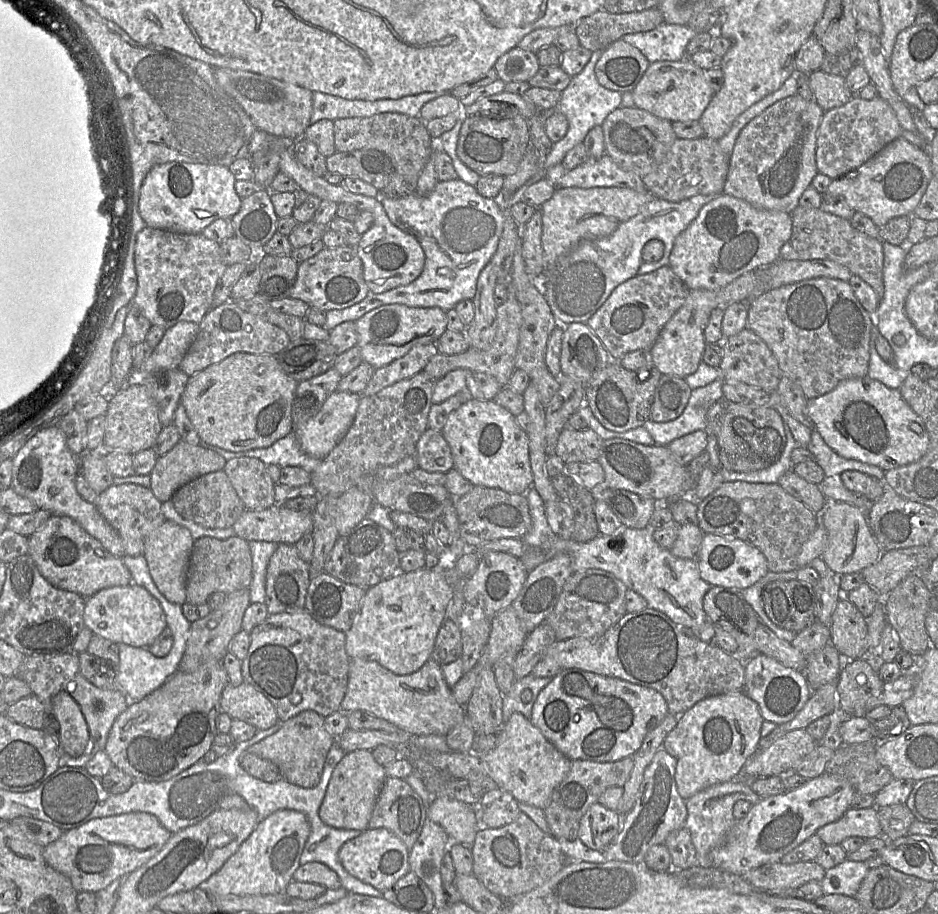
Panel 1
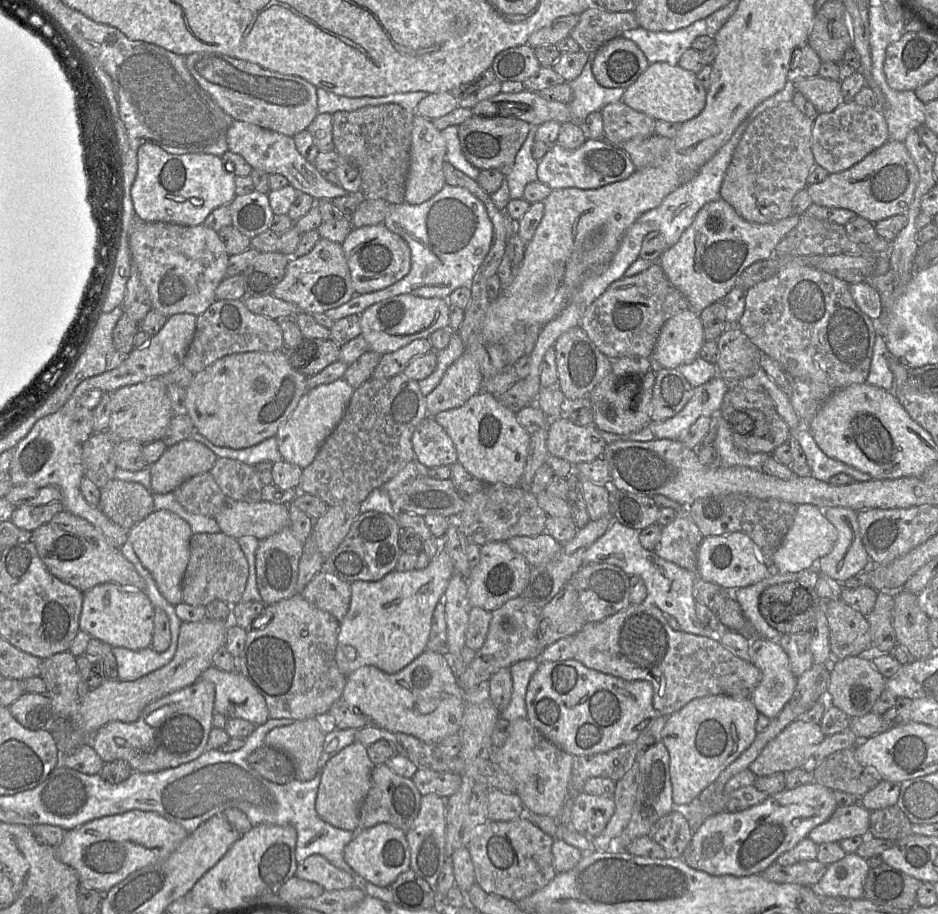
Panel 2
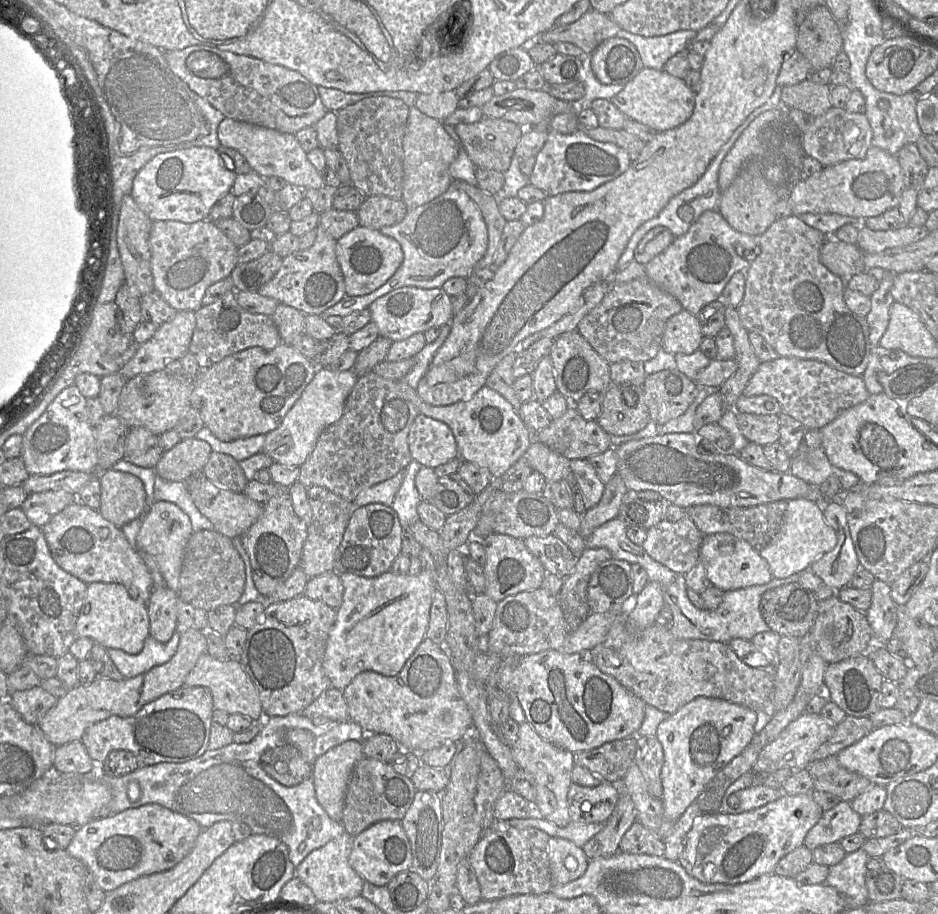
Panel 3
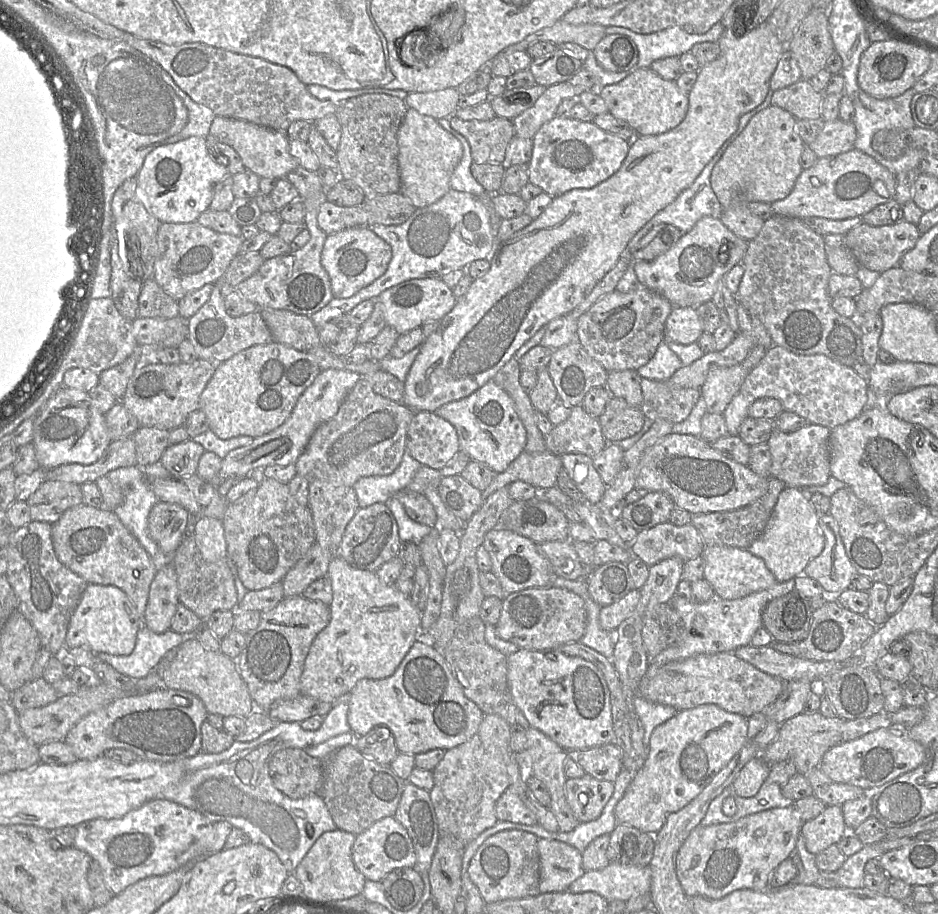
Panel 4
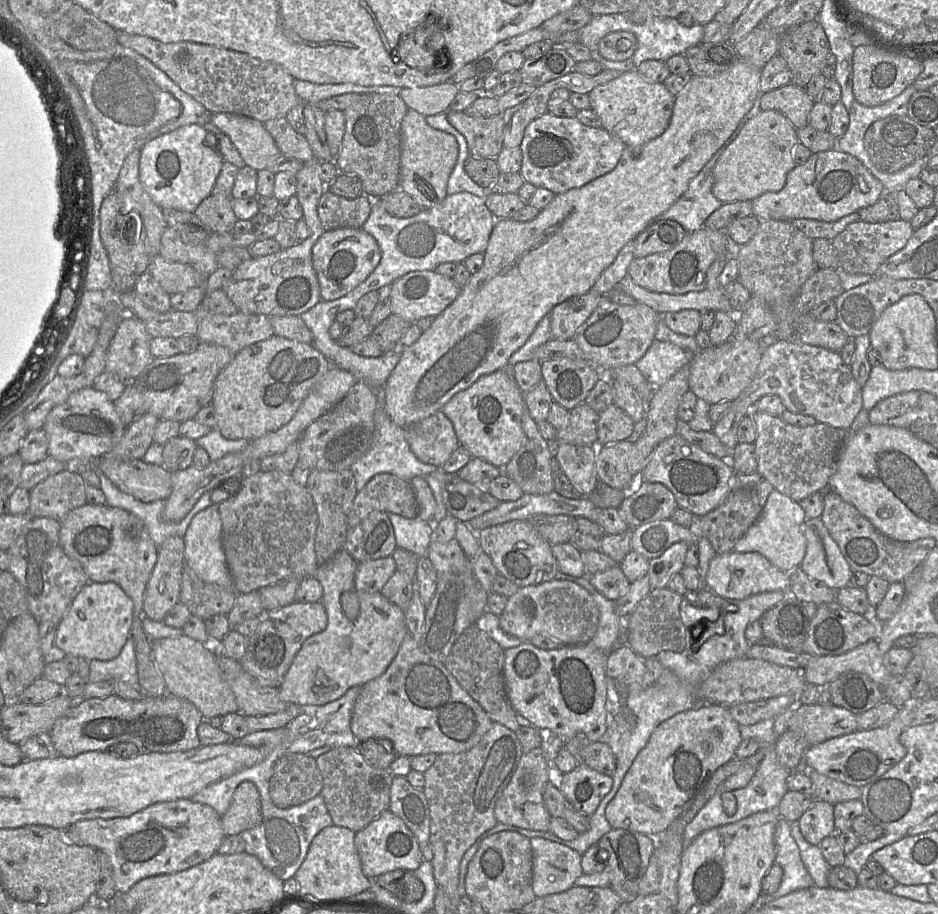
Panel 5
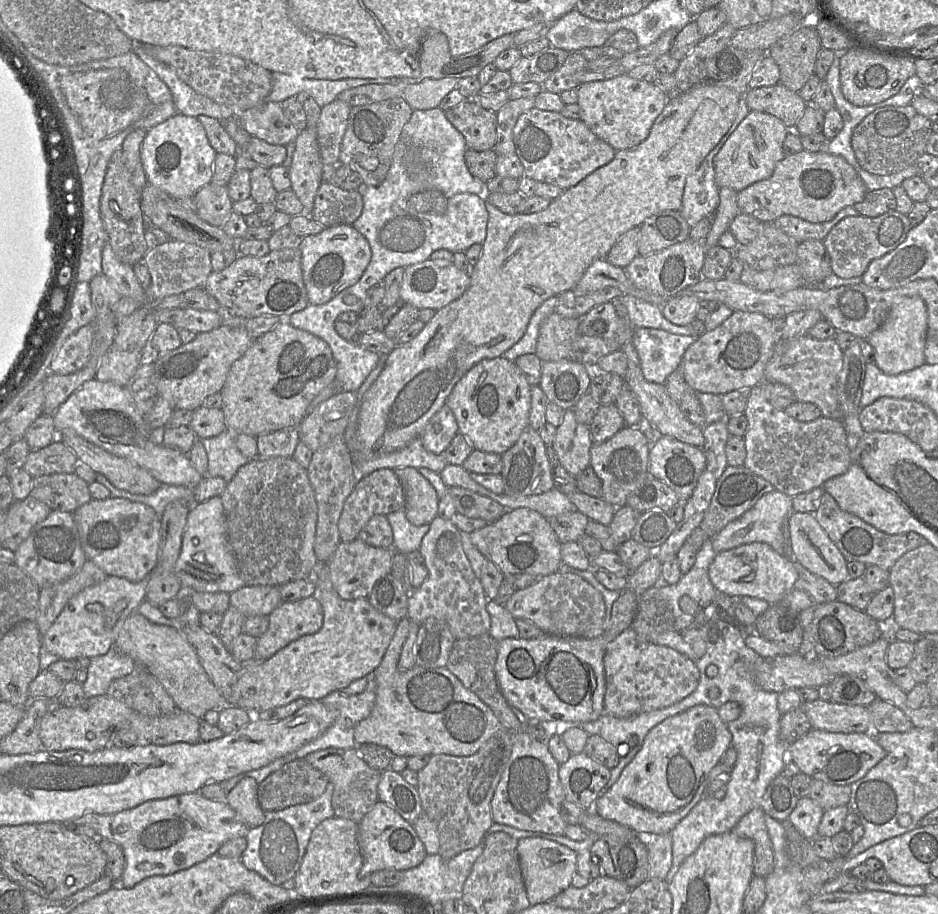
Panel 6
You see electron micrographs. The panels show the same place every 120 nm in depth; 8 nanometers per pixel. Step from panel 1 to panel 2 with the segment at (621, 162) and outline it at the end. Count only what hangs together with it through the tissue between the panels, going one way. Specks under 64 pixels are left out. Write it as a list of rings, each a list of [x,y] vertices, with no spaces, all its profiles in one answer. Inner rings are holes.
[[[622,101],[601,109],[603,138],[613,146],[622,146],[632,139],[655,135],[655,120],[627,106]]]

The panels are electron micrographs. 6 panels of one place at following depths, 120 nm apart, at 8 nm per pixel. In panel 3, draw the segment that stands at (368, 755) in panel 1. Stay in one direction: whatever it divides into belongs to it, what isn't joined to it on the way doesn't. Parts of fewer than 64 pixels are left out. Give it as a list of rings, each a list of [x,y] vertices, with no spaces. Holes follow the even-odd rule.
[[[360,741],[343,742],[316,758],[313,764],[312,778],[316,797],[326,813],[335,821],[341,822],[345,796],[350,775],[356,763],[364,757],[363,745]]]

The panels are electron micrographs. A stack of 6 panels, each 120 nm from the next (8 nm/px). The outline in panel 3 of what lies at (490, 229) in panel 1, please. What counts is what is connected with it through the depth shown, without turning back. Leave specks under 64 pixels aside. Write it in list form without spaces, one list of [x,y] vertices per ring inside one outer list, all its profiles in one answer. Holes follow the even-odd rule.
[[[451,186],[432,201],[408,210],[404,219],[393,226],[381,228],[380,233],[394,238],[403,251],[403,262],[388,281],[363,296],[345,296],[320,316],[345,317],[354,311],[369,308],[378,298],[405,286],[423,289],[442,288],[452,277],[467,278],[488,248],[488,230],[476,203],[463,191]]]

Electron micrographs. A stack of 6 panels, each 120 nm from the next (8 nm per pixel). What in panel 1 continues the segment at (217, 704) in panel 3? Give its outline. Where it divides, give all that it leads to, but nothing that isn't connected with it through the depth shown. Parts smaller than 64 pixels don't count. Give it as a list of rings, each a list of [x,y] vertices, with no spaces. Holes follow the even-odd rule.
[[[228,684],[221,695],[220,707],[233,720],[241,720],[265,730],[279,722],[273,703],[251,684]]]

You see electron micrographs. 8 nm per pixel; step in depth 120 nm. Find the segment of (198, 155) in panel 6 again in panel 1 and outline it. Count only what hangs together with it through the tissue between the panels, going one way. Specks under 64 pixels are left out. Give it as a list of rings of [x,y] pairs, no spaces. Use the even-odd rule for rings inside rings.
[[[186,162],[155,165],[140,190],[139,211],[146,226],[178,233],[201,233],[219,218],[232,218],[242,198],[235,190],[236,178],[229,167]]]

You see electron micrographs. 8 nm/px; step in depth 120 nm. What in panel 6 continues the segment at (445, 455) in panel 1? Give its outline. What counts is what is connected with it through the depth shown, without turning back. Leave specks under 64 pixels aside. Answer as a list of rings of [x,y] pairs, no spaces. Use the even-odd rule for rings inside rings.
[[[447,404],[434,414],[419,435],[423,447],[434,454],[443,453],[459,432],[457,420]]]

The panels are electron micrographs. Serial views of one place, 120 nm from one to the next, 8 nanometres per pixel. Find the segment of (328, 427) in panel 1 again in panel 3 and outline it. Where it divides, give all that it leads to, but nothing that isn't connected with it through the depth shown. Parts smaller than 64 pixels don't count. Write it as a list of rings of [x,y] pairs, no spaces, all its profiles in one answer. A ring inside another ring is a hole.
[[[318,368],[314,378],[288,411],[280,426],[265,435],[261,453],[283,466],[300,467],[313,451],[321,432],[342,417],[345,402],[358,378],[353,370],[338,372]]]

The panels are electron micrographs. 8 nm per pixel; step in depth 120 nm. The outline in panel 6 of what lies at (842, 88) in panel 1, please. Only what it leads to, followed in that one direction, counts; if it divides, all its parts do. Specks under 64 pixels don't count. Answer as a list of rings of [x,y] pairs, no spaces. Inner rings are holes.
[[[779,83],[749,89],[745,94],[745,101],[750,111],[774,115],[787,128],[793,129],[807,107],[807,103],[799,96],[798,92],[794,92]]]

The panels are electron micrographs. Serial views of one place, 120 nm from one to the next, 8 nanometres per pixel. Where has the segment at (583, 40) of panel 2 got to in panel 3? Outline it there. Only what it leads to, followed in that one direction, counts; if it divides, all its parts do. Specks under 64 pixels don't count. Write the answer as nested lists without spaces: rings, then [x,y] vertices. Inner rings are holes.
[[[588,10],[577,21],[564,25],[554,25],[538,37],[550,43],[569,42],[578,46],[585,54],[591,54],[605,40],[615,37],[620,27],[608,14]]]

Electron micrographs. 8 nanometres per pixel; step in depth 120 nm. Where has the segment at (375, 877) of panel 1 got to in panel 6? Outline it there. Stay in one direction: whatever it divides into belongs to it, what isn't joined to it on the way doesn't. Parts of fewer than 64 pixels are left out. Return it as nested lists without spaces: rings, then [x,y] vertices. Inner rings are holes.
[[[378,800],[358,824],[358,844],[363,858],[363,872],[383,869],[405,871],[418,866],[426,857],[424,844],[414,827],[388,804]]]

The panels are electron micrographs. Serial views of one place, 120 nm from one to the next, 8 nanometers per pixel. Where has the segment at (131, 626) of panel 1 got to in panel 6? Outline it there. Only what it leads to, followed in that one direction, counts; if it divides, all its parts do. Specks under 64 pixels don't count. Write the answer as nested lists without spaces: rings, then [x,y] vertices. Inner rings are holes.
[[[108,576],[102,582],[87,587],[73,596],[64,606],[47,632],[42,635],[43,650],[61,660],[89,658],[106,654],[112,647],[125,622],[146,599],[148,577],[131,582],[125,578]]]

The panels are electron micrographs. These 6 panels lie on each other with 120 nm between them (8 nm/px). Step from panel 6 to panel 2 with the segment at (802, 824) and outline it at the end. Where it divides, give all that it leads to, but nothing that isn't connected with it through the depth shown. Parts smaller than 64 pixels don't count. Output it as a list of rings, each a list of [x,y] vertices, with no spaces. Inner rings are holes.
[[[860,803],[837,807],[828,820],[814,827],[807,835],[817,845],[840,842],[854,836],[867,836],[870,811]]]

